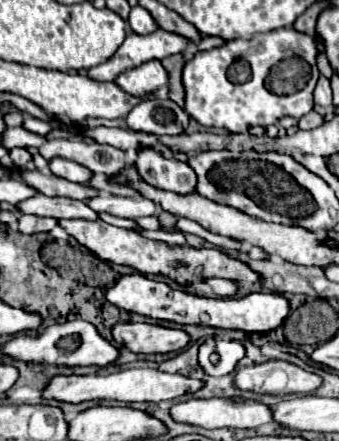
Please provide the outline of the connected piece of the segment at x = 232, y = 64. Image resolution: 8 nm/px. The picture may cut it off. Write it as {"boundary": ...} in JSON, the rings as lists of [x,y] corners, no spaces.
{"boundary":[[[276,29],[254,35],[250,41],[230,41],[212,51],[198,51],[192,61],[184,65],[182,81],[186,87],[186,111],[204,127],[222,127],[230,133],[244,133],[252,125],[272,125],[282,115],[300,119],[312,105],[312,91],[320,77],[316,67],[318,47],[316,39],[296,29]]]}

